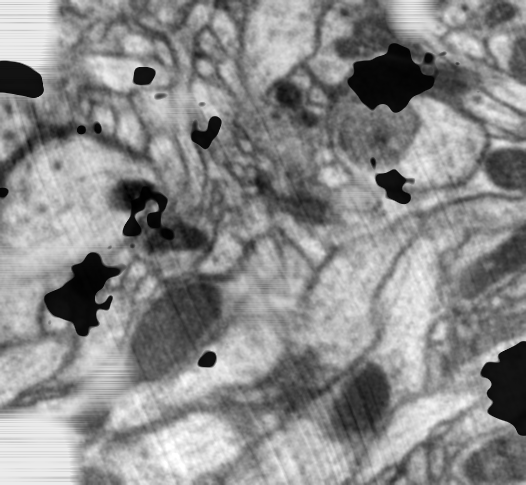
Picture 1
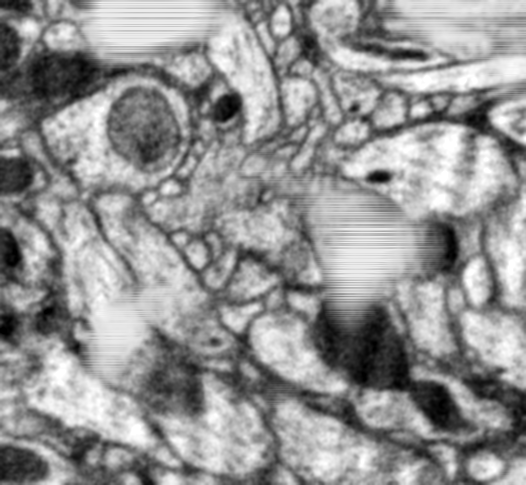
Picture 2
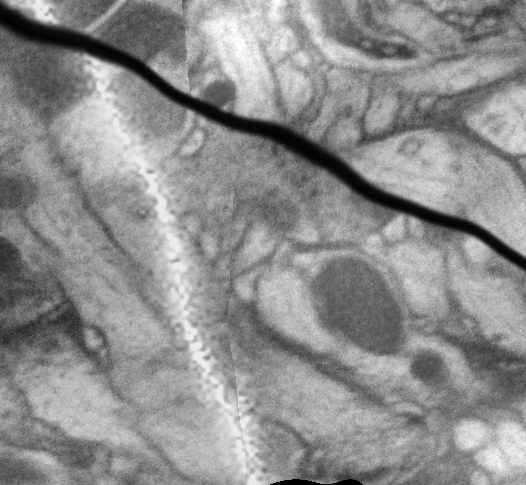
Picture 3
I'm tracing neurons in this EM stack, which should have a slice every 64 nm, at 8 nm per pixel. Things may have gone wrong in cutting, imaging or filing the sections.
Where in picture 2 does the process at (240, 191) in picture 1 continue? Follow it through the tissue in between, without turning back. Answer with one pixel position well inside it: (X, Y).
(301, 162)

